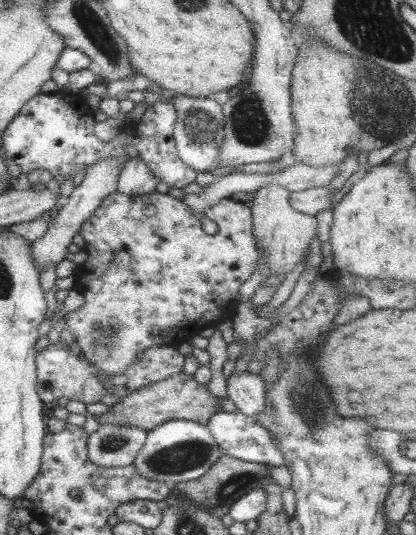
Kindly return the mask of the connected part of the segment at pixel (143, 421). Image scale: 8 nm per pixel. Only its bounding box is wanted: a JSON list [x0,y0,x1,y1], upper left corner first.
[98,371,221,431]

